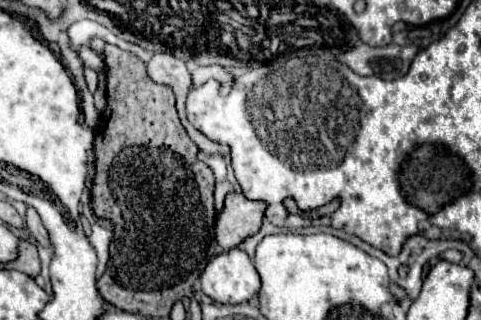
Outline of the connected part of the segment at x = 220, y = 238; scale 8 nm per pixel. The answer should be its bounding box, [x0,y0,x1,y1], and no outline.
[216,192,266,252]

